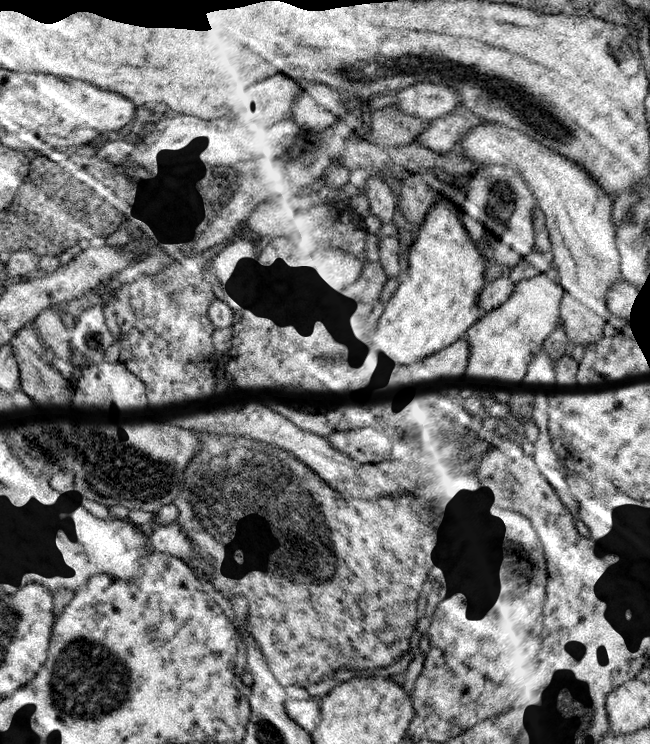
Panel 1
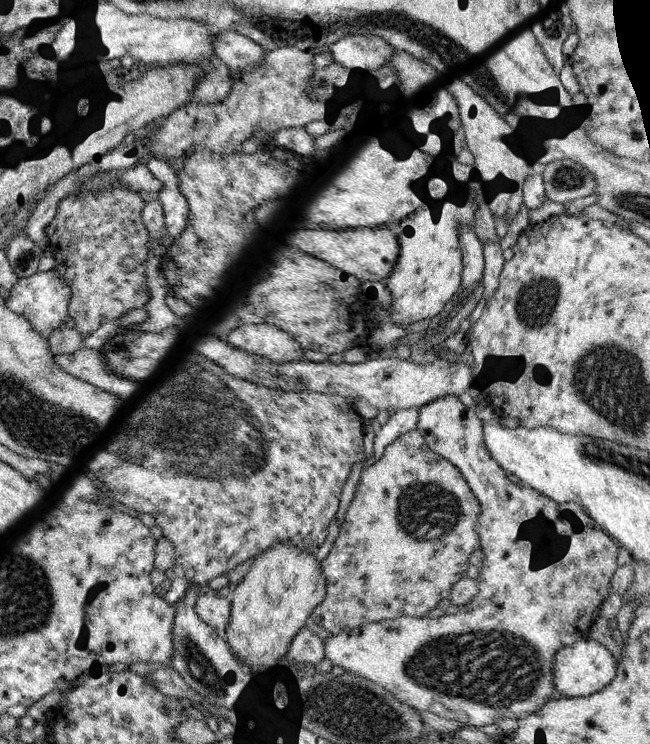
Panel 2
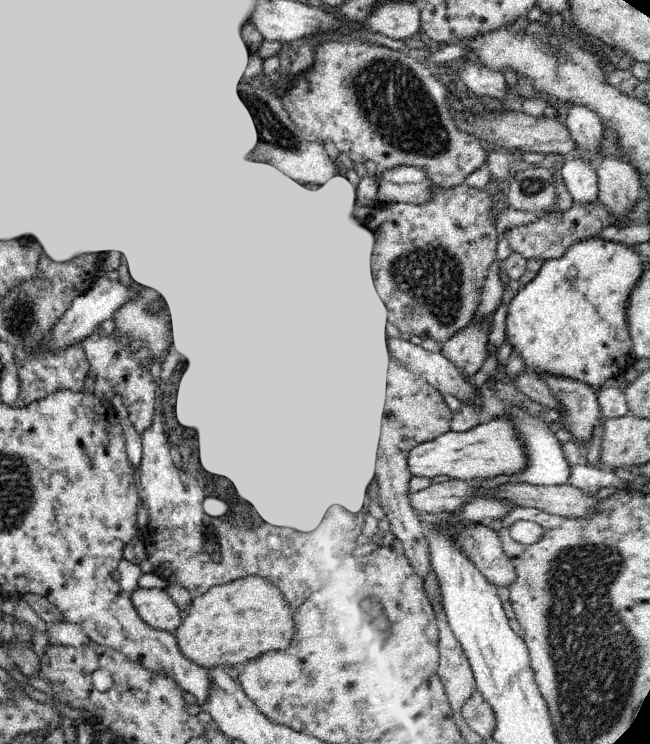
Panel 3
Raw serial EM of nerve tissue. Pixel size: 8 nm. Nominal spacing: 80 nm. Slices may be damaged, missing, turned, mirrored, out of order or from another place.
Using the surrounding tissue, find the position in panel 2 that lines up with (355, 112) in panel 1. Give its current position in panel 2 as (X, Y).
(307, 67)

